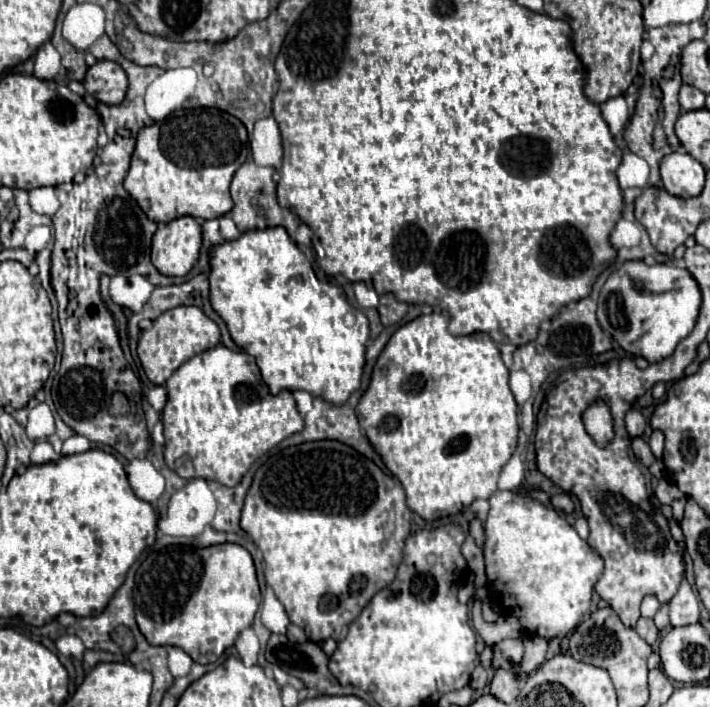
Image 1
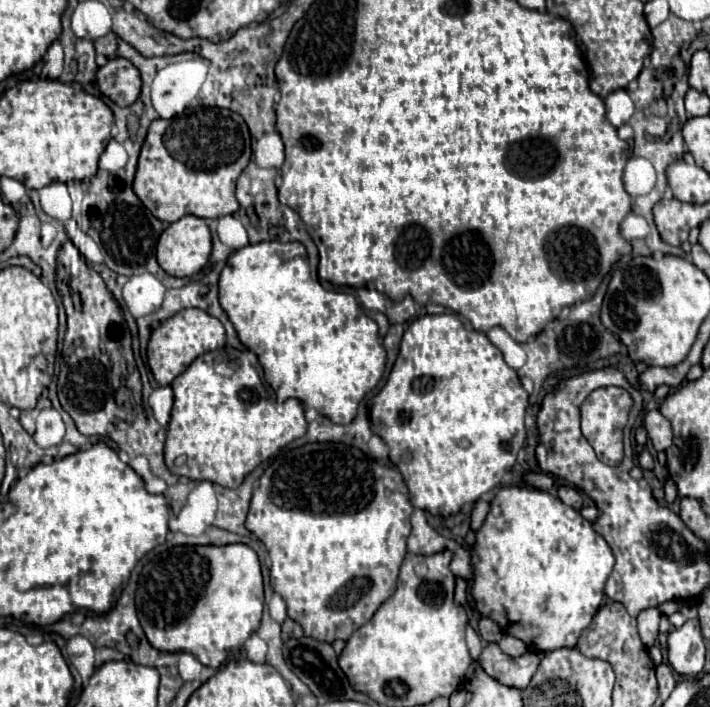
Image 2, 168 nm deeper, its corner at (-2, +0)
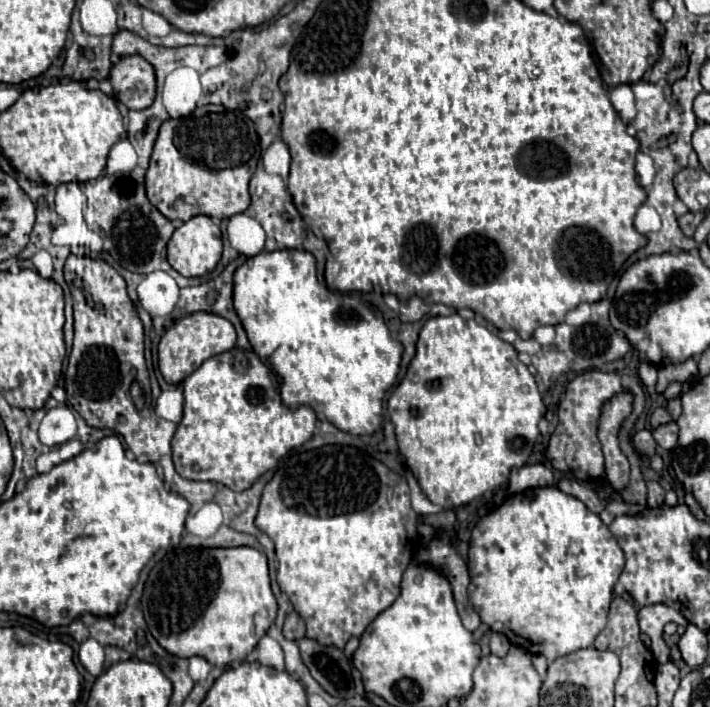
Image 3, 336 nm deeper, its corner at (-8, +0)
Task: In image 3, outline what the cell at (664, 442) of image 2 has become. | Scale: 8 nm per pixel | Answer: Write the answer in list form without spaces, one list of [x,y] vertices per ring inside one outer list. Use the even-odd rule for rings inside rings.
[[[654,409],[654,413],[650,415],[650,425],[652,425],[652,429],[656,429],[656,427],[660,427],[660,425],[666,425],[666,423],[670,423],[672,421],[672,417],[670,417],[670,413],[666,411],[666,409]]]

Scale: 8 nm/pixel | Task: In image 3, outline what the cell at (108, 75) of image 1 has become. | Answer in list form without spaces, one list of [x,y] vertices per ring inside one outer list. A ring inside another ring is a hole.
[[[122,57],[110,71],[110,83],[116,101],[128,109],[146,109],[156,95],[156,77],[152,65],[138,57]]]

